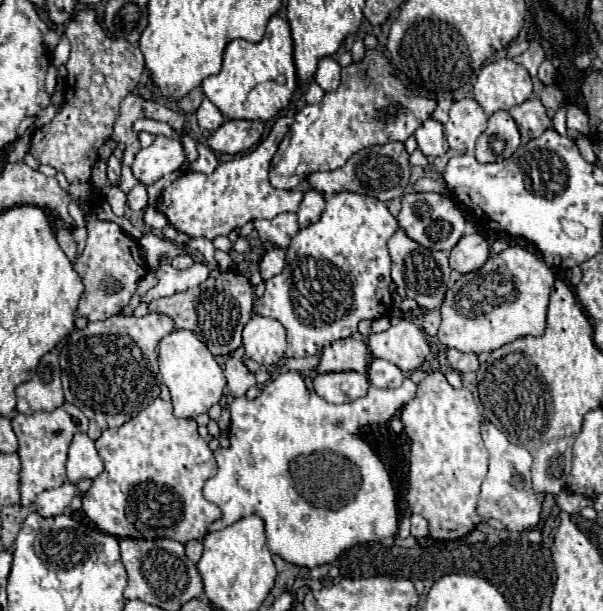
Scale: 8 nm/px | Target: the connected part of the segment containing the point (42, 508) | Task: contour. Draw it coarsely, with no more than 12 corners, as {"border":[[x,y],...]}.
{"border":[[69,482],[41,492],[35,510],[45,518],[59,516],[77,488]]}

